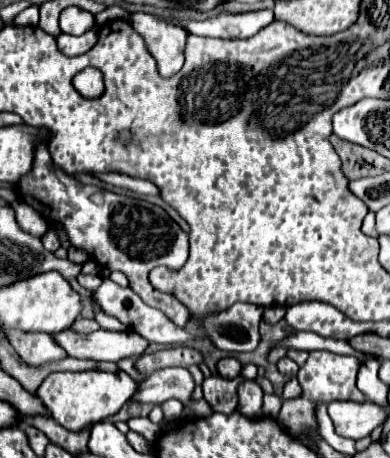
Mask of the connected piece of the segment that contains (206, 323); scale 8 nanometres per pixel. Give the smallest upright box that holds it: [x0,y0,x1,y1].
[198,302,264,352]

